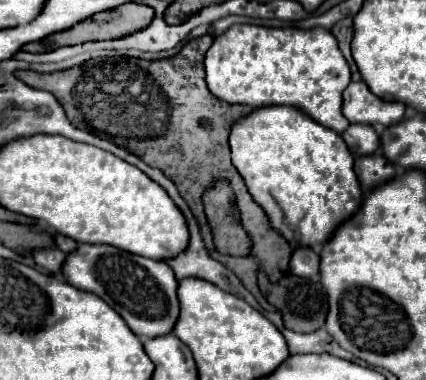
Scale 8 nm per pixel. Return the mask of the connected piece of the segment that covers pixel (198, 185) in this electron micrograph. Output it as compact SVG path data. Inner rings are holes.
M206 34L186 42L184 48L168 60L148 62L140 58L104 58L90 60L64 72L38 74L32 70L18 70L16 76L30 88L52 92L76 128L114 142L116 146L142 158L148 166L160 168L176 184L178 192L198 218L201 235L212 257L240 278L263 310L274 312L272 305L264 305L264 297L257 285L257 271L263 269L270 282L278 282L290 272L292 248L284 242L284 238L274 234L268 224L268 216L250 198L244 180L230 162L230 128L236 124L236 120L248 116L252 110L246 110L248 106L224 106L222 102L216 102L212 94L208 94L202 60L210 44L212 36ZM204 118L210 120L210 126L200 124ZM220 178L230 180L238 200L236 208L240 212L240 222L254 240L252 254L250 252L248 256L221 255L214 246L210 227L204 226L208 222L202 206L202 192Z

